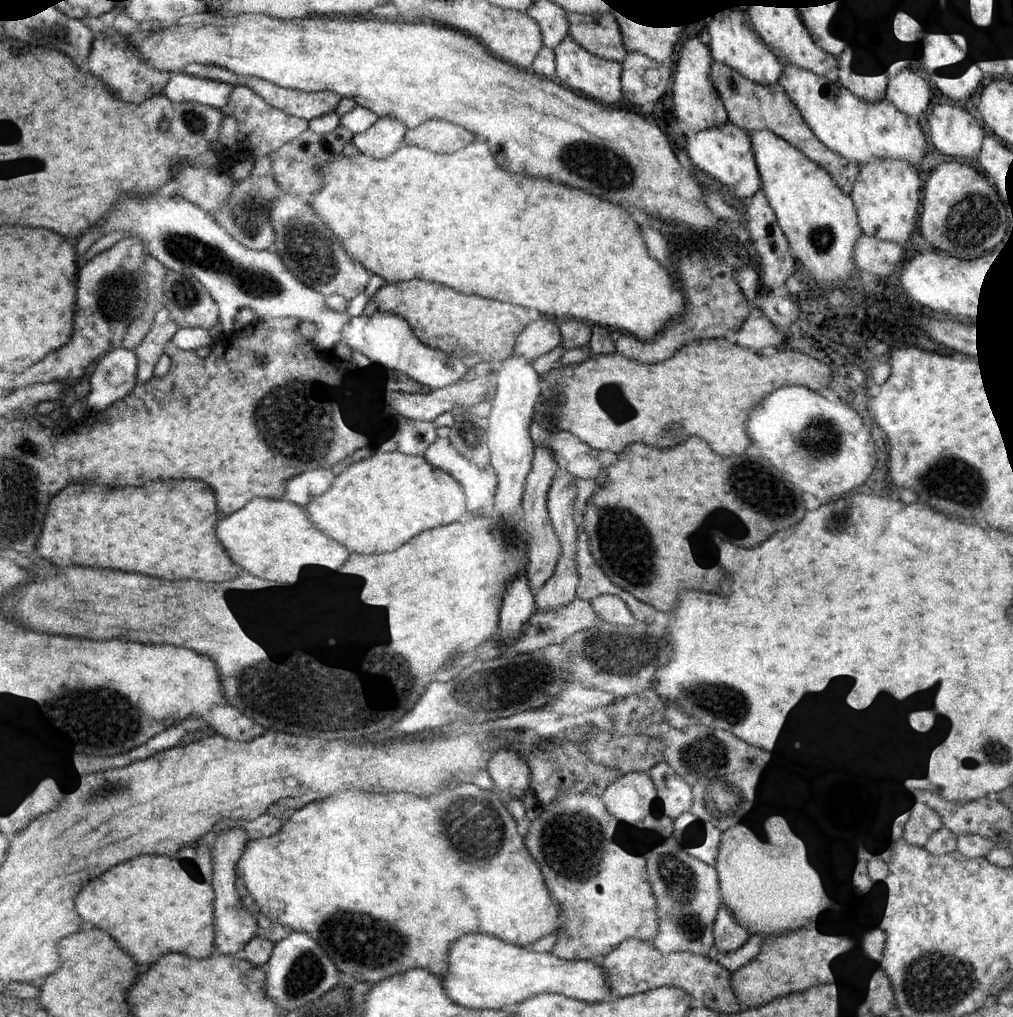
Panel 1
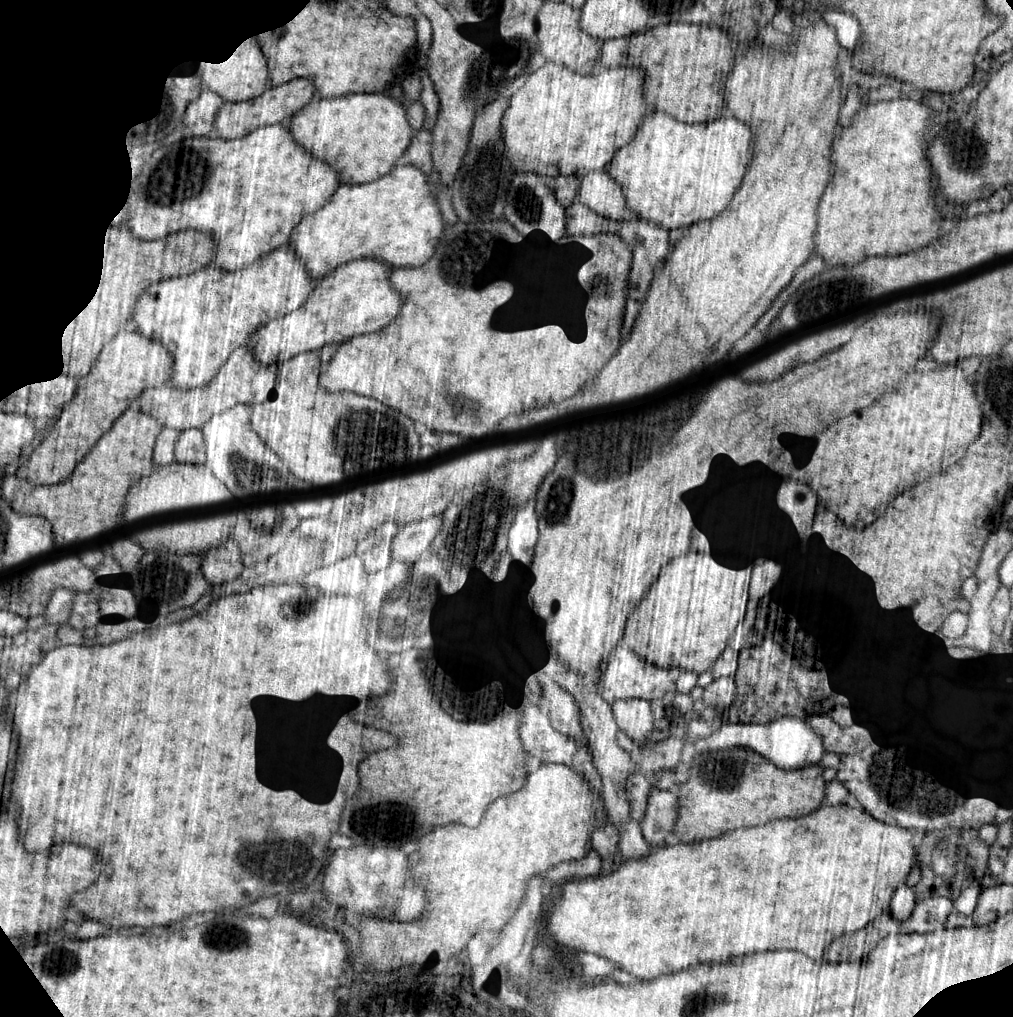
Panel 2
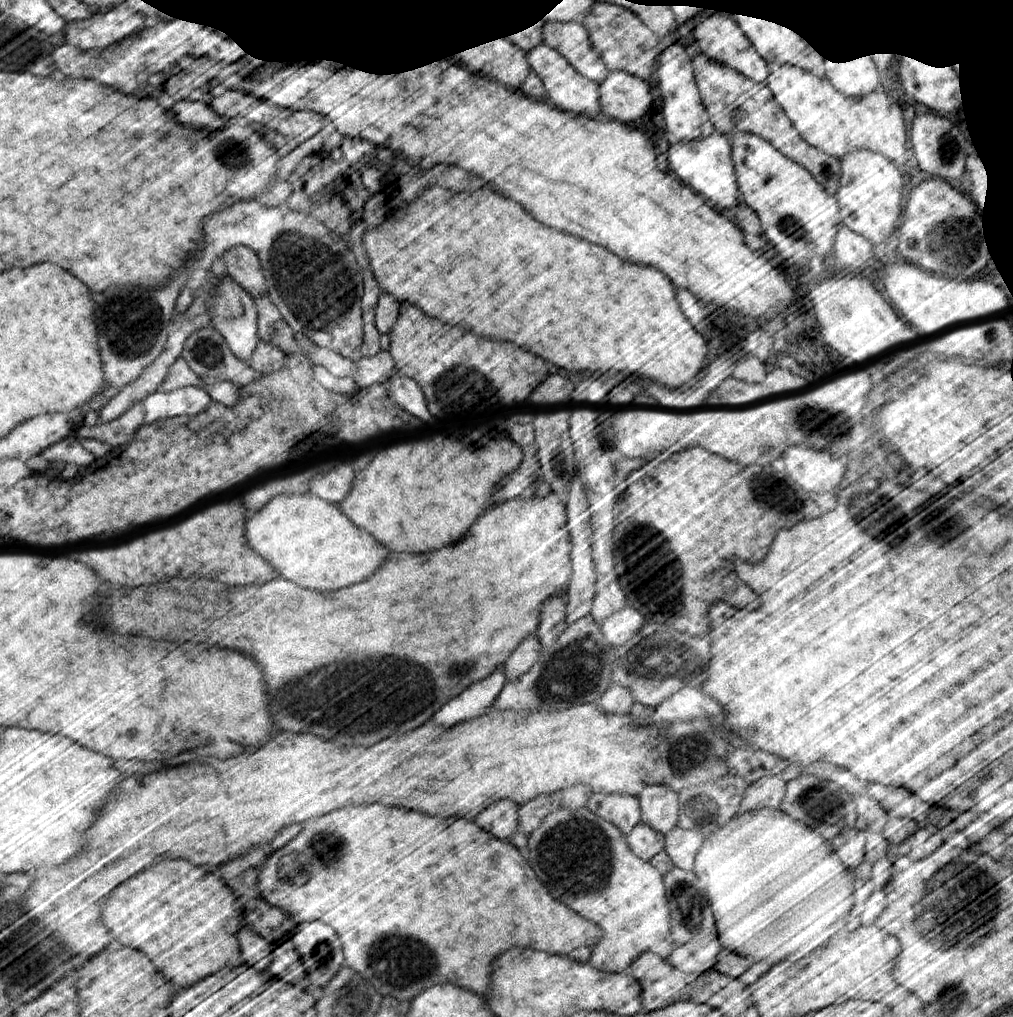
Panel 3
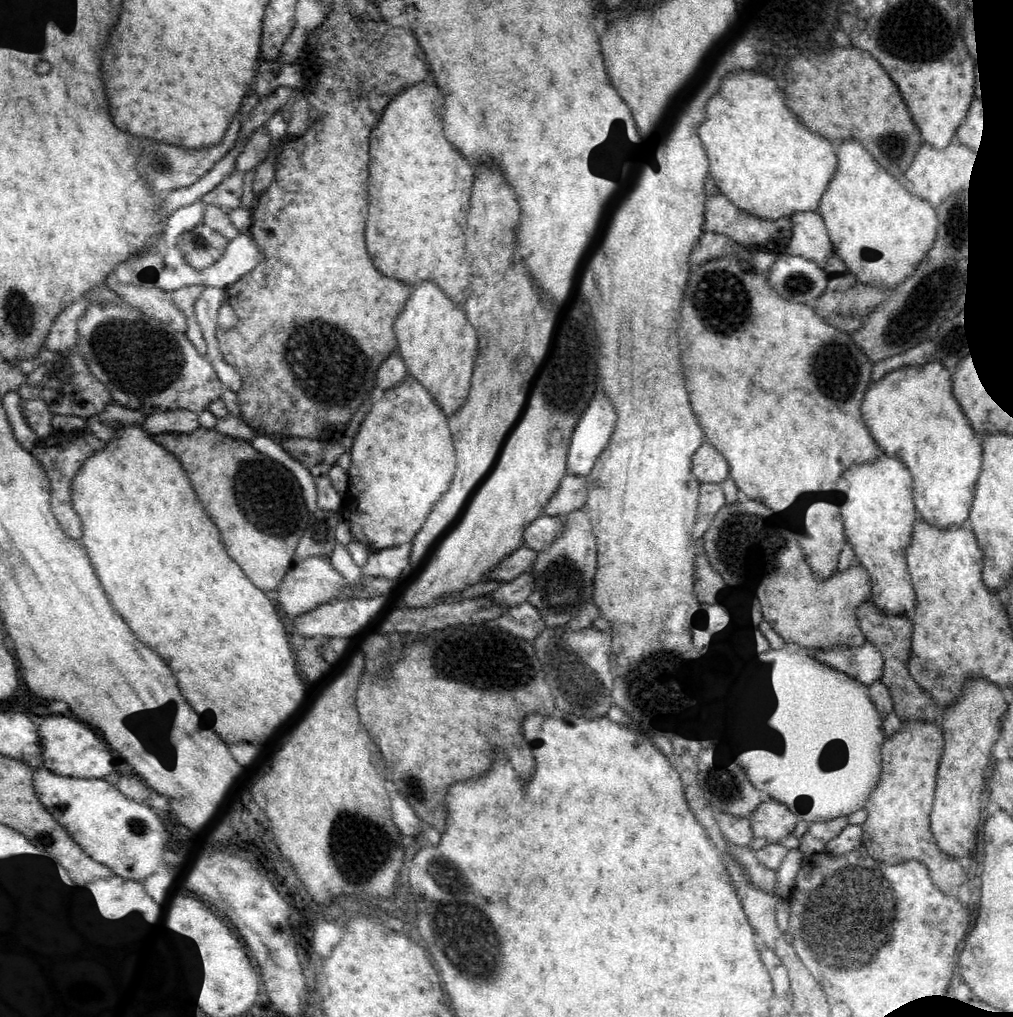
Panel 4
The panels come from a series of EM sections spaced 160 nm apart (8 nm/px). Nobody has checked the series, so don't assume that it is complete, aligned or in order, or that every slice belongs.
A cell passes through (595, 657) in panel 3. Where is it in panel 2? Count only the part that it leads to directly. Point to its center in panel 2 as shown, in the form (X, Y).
(473, 532)

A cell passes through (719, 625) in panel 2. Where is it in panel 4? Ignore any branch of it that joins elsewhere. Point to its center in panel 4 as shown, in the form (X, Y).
(403, 457)

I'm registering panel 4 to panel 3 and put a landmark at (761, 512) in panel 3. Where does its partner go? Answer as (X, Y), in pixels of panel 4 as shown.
(429, 759)

